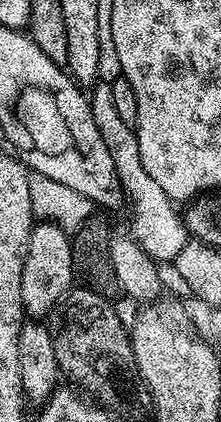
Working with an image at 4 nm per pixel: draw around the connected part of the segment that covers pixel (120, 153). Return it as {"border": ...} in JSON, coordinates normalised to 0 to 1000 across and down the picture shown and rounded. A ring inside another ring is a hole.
{"border":[[[466,192],[439,194],[412,209],[407,242],[425,268],[425,296],[443,296],[443,315],[462,315],[480,353],[498,353],[498,372],[516,379],[516,400],[543,445],[561,453],[575,488],[597,488],[588,555],[710,626],[774,626],[860,569],[819,502],[801,483],[783,481],[769,467],[751,467],[751,457],[733,457],[733,445],[683,424],[679,410],[643,400],[643,363],[624,363],[615,303],[602,294],[552,287],[552,275],[516,249],[507,201]]]}

